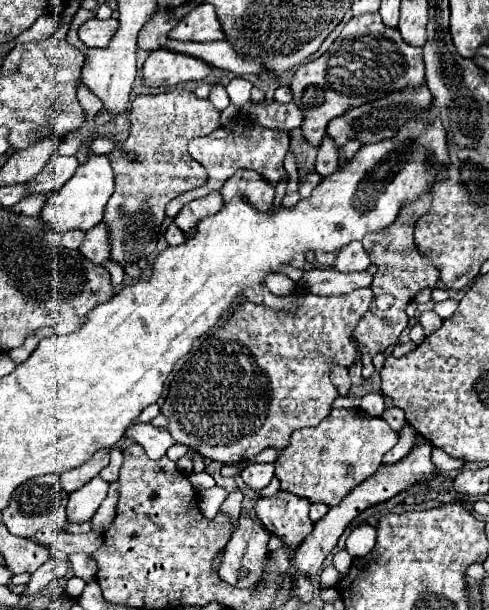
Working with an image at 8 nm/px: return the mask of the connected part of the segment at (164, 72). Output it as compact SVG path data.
M158 49L148 55L142 67L142 77L146 87L174 87L186 81L204 81L212 67L204 61L174 53L168 49Z

